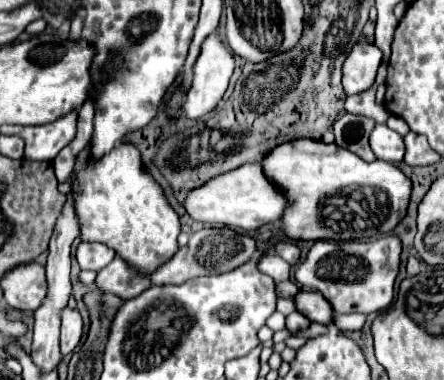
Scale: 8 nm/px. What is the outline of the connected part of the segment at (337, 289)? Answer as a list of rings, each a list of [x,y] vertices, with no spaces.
[[[380,235],[372,241],[356,241],[356,243],[330,243],[330,241],[318,241],[308,251],[308,255],[294,267],[296,284],[300,289],[312,289],[320,291],[330,305],[334,307],[334,313],[372,313],[386,309],[394,299],[394,281],[400,271],[400,253],[402,243],[396,235]]]

